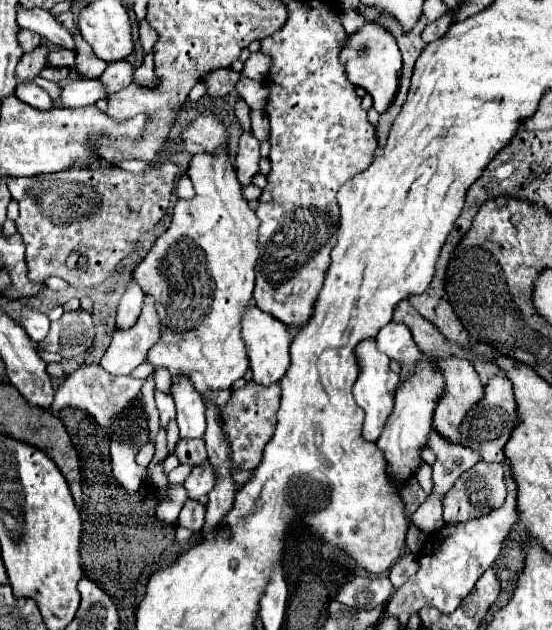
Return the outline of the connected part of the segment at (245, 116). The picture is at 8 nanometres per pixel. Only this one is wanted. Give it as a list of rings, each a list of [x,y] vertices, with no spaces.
[[[239,101],[239,103],[237,103],[237,109],[235,109],[235,115],[237,115],[237,119],[241,121],[241,125],[243,125],[244,132],[252,131],[249,113],[250,113],[250,108],[247,107],[247,103]]]

